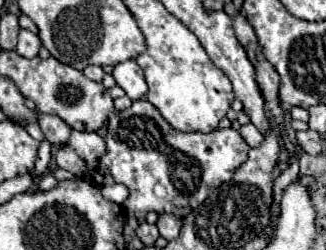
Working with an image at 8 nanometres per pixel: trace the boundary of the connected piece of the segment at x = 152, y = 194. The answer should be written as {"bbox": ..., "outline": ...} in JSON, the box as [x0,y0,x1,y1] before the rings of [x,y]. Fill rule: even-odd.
{"bbox":[99,100,249,218],"outline":[[[135,100],[131,108],[115,112],[107,120],[107,150],[99,167],[109,170],[115,182],[125,184],[131,196],[123,202],[127,216],[143,218],[149,210],[157,214],[171,212],[179,218],[197,208],[215,188],[229,182],[233,172],[247,160],[249,146],[233,128],[211,134],[185,134],[173,130],[147,100]],[[191,170],[191,188],[185,188],[175,172]]]}

